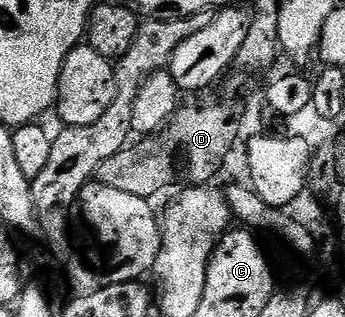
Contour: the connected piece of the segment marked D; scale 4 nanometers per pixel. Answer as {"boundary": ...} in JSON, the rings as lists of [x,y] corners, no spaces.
{"boundary":[[[215,91],[184,100],[162,132],[144,136],[136,145],[135,142],[129,143],[117,151],[117,155],[105,159],[105,163],[97,167],[94,180],[105,187],[114,187],[116,191],[126,191],[129,195],[148,199],[155,199],[166,185],[174,183],[179,165],[184,165],[191,172],[192,182],[210,182],[210,177],[222,170],[229,149],[240,140],[240,110],[238,100],[235,102],[231,97],[218,97]]]}

